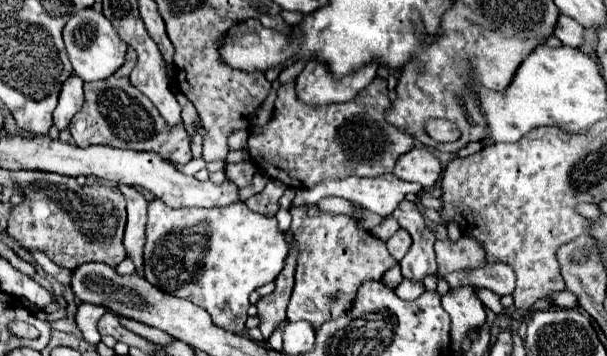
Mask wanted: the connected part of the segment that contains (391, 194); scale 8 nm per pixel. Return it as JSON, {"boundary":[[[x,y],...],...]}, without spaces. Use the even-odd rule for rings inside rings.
{"boundary":[[[382,174],[382,176],[376,176],[376,178],[350,176],[350,178],[344,178],[344,180],[326,180],[326,182],[320,182],[318,186],[314,186],[314,188],[308,188],[308,190],[298,190],[292,206],[312,206],[324,196],[340,196],[340,198],[356,202],[356,204],[360,204],[360,206],[364,206],[364,208],[368,208],[368,210],[372,210],[380,216],[390,216],[394,212],[394,208],[398,206],[398,202],[404,200],[404,196],[408,192],[416,194],[420,190],[422,190],[422,186],[418,186],[416,182],[402,182],[394,174]]]}

